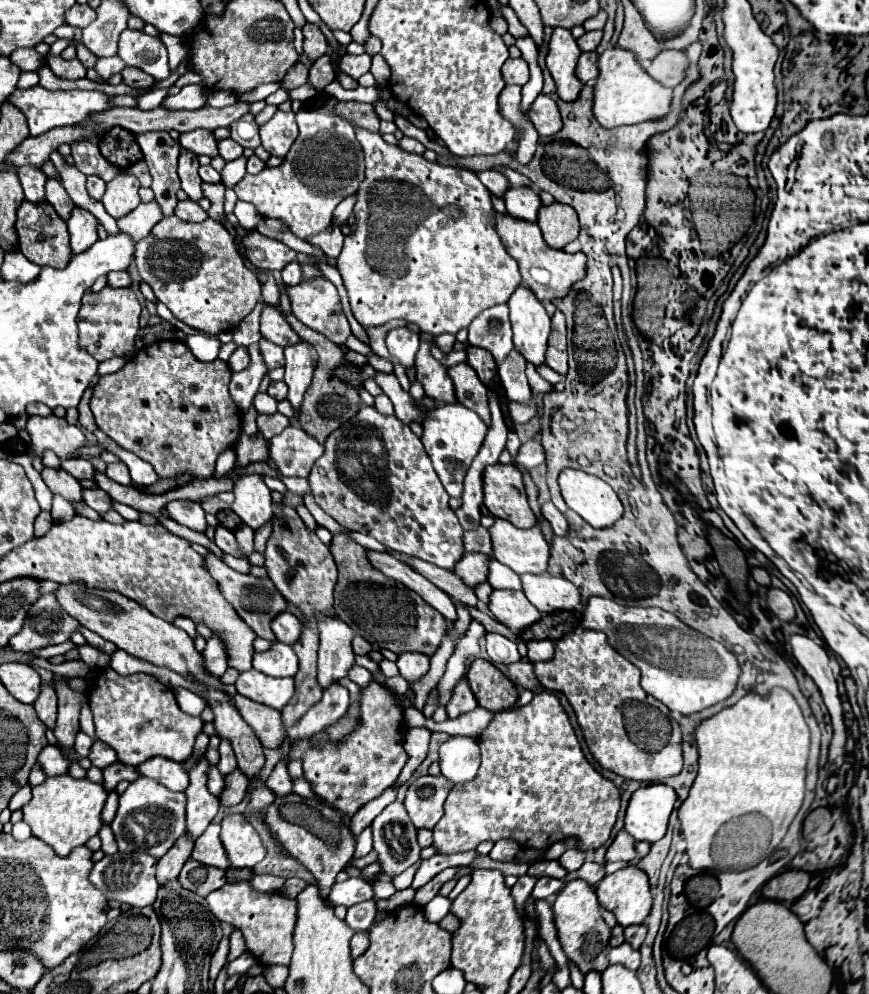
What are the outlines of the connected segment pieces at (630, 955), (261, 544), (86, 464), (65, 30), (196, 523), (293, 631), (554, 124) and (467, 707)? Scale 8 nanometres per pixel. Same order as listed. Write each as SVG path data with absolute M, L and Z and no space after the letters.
M623 942L617 948L611 948L607 952L607 960L609 960L609 964L623 964L629 970L637 970L639 968L639 952L633 950L627 942Z
M275 516L255 532L255 550L257 552L265 552L265 542L273 532L273 524L275 524Z
M73 458L73 460L65 460L65 462L61 462L61 468L65 470L65 472L69 472L73 478L77 478L77 480L85 480L85 478L95 478L95 466L89 462L89 460L85 460L85 458Z
M69 24L59 26L59 28L57 28L57 32L55 32L55 36L57 36L57 38L75 38L77 42L81 40L81 34L83 34L83 30L81 30L81 28L75 28L75 26L69 26Z
M173 500L169 502L163 512L175 520L177 524L183 524L195 532L205 532L207 522L205 522L205 512L201 508L201 504L191 502L191 500Z
M281 612L271 620L271 628L273 628L275 636L279 638L279 642L291 646L299 640L303 624L291 612Z
M539 94L535 98L535 102L531 104L527 116L531 118L533 126L537 128L539 136L553 136L555 132L561 130L561 116L559 116L559 108L557 104L545 96L545 94Z
M461 678L455 684L453 694L451 694L451 700L449 700L449 704L445 708L447 708L447 716L451 720L455 720L461 714L471 712L471 710L477 708L477 700L475 700L475 696L473 696L473 692L471 692L471 688L469 688L469 684L467 684L465 678Z

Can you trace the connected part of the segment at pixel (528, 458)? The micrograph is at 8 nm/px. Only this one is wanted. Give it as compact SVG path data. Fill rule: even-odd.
M529 440L525 444L521 444L517 456L515 456L515 464L521 470L531 470L535 466L539 466L541 462L545 462L545 454L543 454L543 446L535 440Z

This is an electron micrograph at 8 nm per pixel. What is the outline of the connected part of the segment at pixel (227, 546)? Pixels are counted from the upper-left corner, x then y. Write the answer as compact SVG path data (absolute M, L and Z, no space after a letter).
M217 526L217 528L215 528L215 544L217 544L223 552L227 552L227 554L243 556L243 554L239 554L239 550L237 550L237 542L235 542L233 532L227 530L227 528L223 528L223 526Z

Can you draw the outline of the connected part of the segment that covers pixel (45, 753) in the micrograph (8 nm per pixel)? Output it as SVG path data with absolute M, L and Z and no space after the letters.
M47 744L47 748L41 750L39 762L41 762L41 766L43 766L43 770L45 770L47 776L65 774L67 768L69 768L69 762L63 758L63 754L59 752L59 748L53 746L53 744Z

